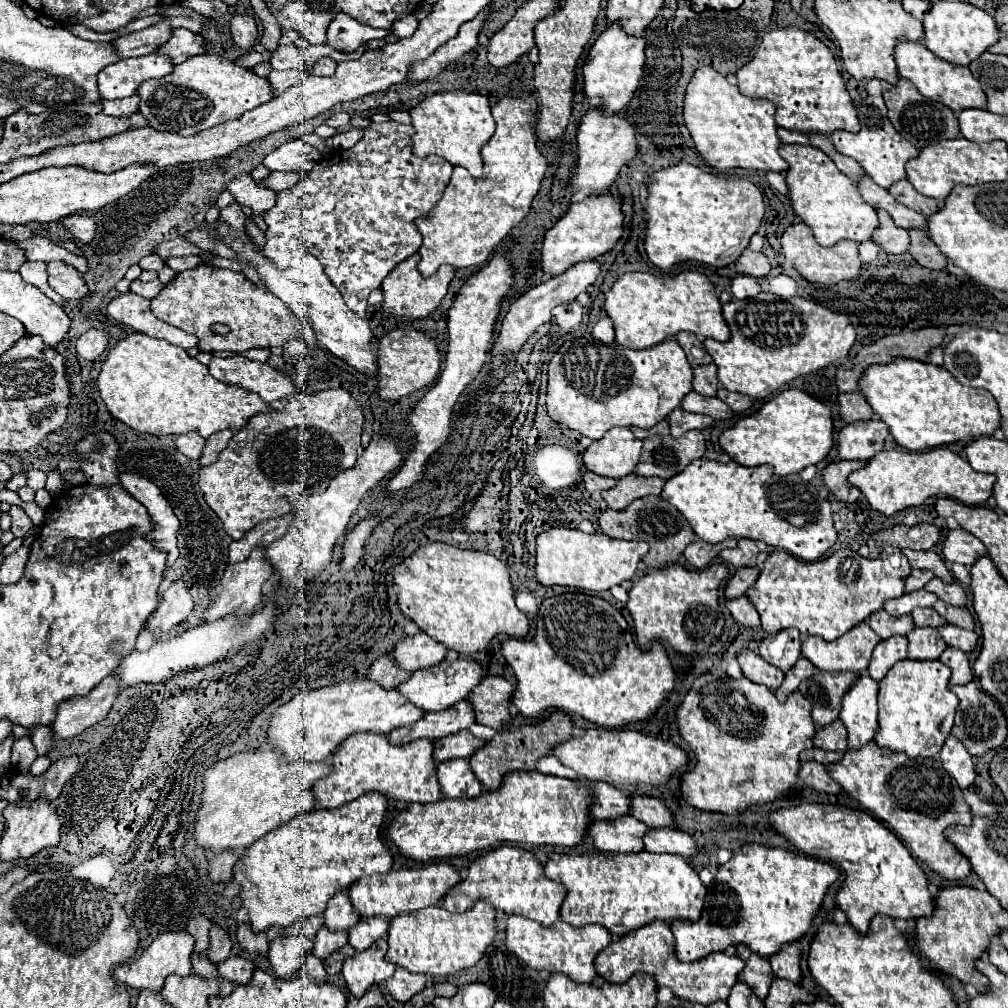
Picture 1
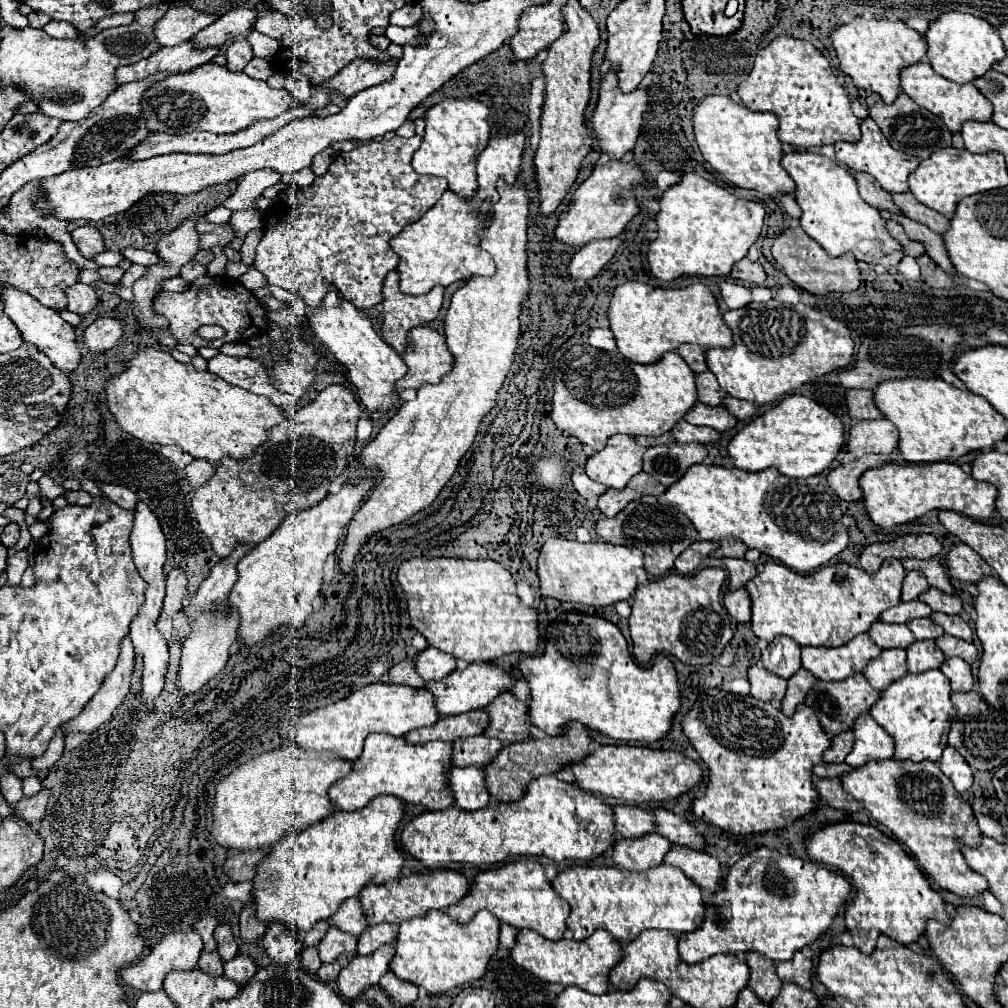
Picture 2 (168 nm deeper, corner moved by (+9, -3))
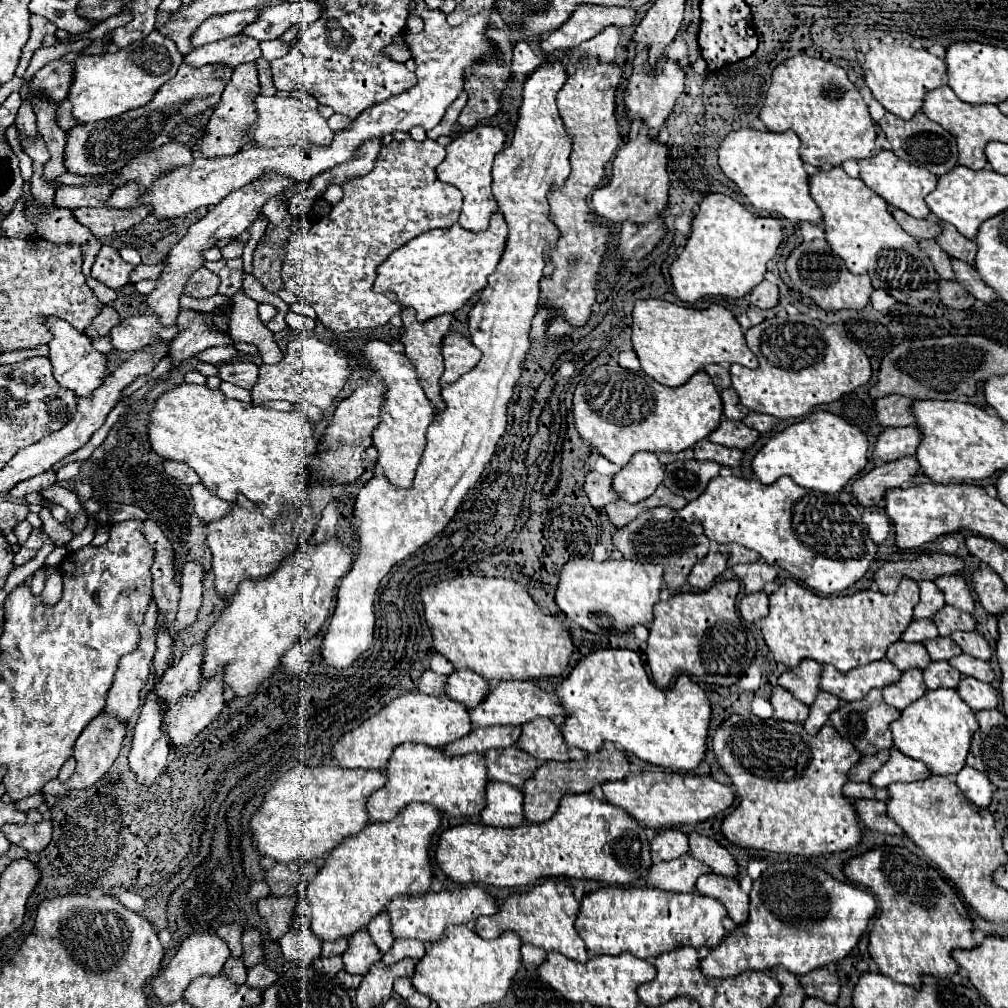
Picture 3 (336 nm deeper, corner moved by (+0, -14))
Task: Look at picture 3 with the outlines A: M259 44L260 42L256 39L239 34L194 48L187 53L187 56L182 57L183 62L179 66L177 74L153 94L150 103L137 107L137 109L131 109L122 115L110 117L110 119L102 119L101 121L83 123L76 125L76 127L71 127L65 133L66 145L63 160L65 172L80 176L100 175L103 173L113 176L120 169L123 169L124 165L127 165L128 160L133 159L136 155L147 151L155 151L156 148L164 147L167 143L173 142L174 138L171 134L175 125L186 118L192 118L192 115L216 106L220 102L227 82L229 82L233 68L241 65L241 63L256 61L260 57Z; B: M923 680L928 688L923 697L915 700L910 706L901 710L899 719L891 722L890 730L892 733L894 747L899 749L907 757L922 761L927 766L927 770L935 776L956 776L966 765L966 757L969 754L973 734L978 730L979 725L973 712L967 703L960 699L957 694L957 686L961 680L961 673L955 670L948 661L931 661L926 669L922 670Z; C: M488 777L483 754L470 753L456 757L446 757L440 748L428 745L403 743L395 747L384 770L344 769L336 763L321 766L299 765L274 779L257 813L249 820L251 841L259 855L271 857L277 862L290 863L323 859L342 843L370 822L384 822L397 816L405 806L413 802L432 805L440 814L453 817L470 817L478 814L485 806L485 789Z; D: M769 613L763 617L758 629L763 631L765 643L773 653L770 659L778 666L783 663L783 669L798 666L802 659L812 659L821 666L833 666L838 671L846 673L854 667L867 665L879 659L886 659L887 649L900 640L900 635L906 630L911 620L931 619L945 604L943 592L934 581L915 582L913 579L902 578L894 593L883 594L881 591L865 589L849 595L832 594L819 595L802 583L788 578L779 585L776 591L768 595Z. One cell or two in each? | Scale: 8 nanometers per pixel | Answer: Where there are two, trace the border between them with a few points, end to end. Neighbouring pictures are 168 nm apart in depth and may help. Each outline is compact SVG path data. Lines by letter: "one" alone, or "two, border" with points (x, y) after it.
A: two, border (182, 63), (184, 62), (195, 67), (217, 63), (225, 64), (232, 68)
B: two, border (955, 689), (942, 686), (928, 690)
C: two, border (383, 771), (385, 781), (367, 798), (365, 803), (366, 813), (370, 821)
D: two, border (918, 582), (919, 597), (913, 607), (912, 613), (914, 617)

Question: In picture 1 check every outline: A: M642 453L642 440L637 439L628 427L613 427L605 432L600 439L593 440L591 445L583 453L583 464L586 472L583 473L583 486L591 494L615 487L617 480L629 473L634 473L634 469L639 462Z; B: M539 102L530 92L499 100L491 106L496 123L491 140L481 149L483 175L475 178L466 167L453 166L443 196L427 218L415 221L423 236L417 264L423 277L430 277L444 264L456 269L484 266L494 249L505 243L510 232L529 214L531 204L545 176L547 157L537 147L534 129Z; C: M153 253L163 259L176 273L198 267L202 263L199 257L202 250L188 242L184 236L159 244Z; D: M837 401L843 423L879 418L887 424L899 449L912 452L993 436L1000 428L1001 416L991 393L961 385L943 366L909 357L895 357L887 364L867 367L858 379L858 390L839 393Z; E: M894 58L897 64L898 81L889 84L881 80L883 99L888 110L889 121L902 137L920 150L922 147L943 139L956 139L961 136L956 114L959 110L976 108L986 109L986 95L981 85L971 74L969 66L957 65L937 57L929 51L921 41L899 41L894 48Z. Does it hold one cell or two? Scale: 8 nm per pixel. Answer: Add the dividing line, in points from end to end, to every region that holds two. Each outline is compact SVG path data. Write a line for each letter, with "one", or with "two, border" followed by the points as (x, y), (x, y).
A: two, border (586, 470), (612, 477), (616, 480)
B: one
C: two, border (198, 256), (196, 254), (171, 256), (164, 261)
D: two, border (857, 390), (862, 394), (875, 416)
E: two, border (898, 76), (906, 78), (924, 96), (942, 102), (956, 113)

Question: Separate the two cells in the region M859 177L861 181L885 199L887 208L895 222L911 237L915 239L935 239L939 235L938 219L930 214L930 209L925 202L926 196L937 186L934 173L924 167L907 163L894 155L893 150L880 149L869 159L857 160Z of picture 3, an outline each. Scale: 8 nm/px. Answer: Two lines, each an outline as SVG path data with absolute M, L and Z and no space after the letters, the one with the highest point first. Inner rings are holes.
M880 149L869 159L857 160L857 165L861 181L869 189L881 195L888 204L905 211L916 219L925 219L931 215L925 198L937 186L937 177L934 173L927 171L924 167L917 167L915 164L899 159L897 155L894 155L893 150L889 149Z
M887 204L887 208L899 227L908 235L911 235L911 237L915 237L915 239L934 240L941 231L938 219L934 218L932 215L925 219L916 219L915 217L912 217L912 215L905 213L905 211L891 206L891 204Z

